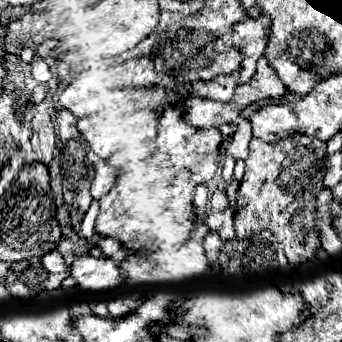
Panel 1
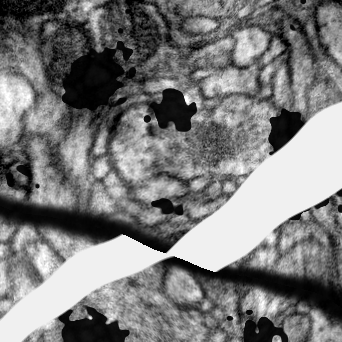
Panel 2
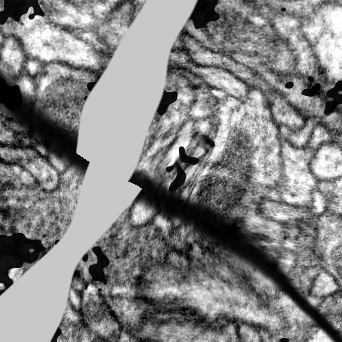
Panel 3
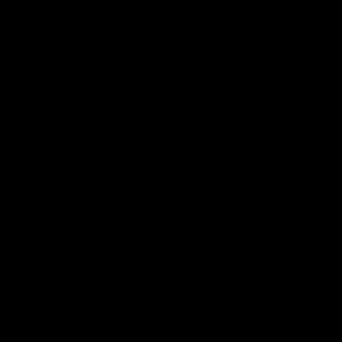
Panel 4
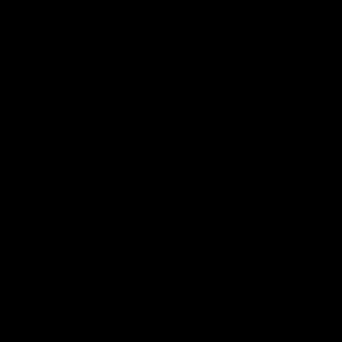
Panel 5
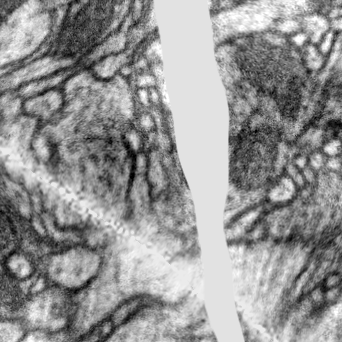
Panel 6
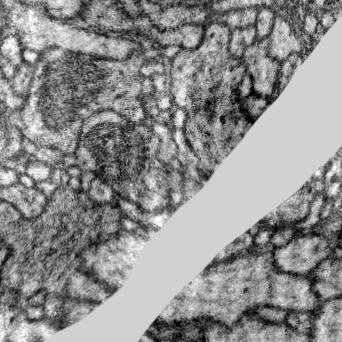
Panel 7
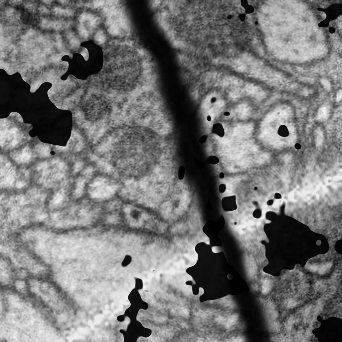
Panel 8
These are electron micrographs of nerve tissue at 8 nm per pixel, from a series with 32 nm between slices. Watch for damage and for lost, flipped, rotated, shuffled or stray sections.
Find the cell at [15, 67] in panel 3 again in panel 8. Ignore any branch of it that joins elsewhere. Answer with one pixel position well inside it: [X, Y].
[87, 23]

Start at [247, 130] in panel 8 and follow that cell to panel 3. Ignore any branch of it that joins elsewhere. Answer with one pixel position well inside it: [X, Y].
[294, 160]

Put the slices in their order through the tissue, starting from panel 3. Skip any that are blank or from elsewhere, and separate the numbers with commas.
3, 2, 7, 6, 1, 8

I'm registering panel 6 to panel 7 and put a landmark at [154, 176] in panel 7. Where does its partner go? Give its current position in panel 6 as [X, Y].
[182, 199]

